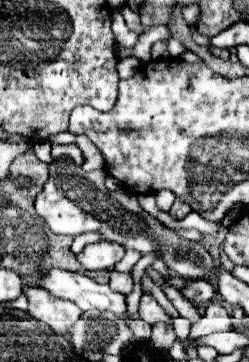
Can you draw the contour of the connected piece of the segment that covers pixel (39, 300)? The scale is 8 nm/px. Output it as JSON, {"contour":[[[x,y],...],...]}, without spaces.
{"contour":[[[25,286],[25,294],[29,298],[27,314],[37,318],[37,320],[43,320],[45,324],[49,324],[53,328],[53,332],[69,334],[69,328],[83,314],[73,302],[55,298],[55,296],[51,296],[49,292],[45,292],[41,288]]]}

